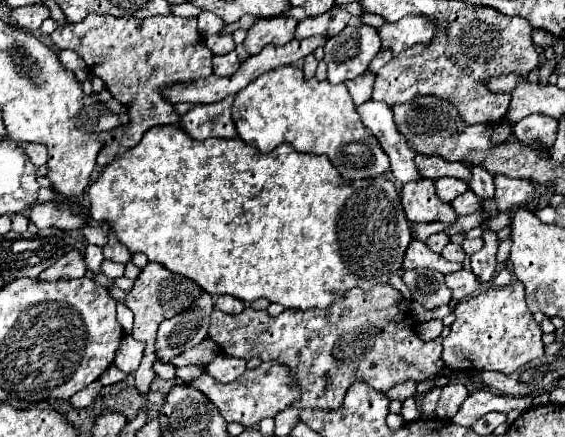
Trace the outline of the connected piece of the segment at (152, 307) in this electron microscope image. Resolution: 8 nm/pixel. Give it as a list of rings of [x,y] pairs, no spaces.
[[[149,263],[149,265],[141,271],[141,275],[137,277],[137,281],[135,281],[131,293],[125,295],[123,290],[117,287],[109,288],[108,293],[116,301],[123,301],[123,303],[135,313],[133,337],[135,337],[137,341],[143,341],[146,346],[141,365],[139,365],[133,375],[135,375],[135,385],[137,385],[137,389],[139,389],[139,391],[149,391],[149,385],[151,385],[151,381],[153,381],[153,377],[155,377],[155,371],[153,371],[153,363],[155,363],[156,360],[155,331],[157,331],[157,327],[159,327],[159,323],[161,323],[161,317],[163,317],[163,319],[175,317],[177,313],[181,313],[181,311],[179,311],[181,307],[191,307],[191,303],[193,303],[197,297],[201,297],[203,289],[201,289],[197,283],[193,283],[191,279],[185,279],[185,277],[181,277],[181,275],[177,275],[177,273],[171,273],[169,269],[165,269],[165,267],[159,265],[159,263]]]

